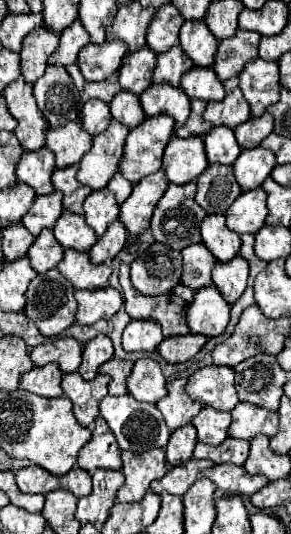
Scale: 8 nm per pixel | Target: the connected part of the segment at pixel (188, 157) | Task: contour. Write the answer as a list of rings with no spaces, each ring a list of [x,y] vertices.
[[[200,136],[170,138],[164,150],[164,170],[166,170],[168,182],[186,184],[198,178],[206,170],[206,166],[208,166],[208,160],[206,160]]]

